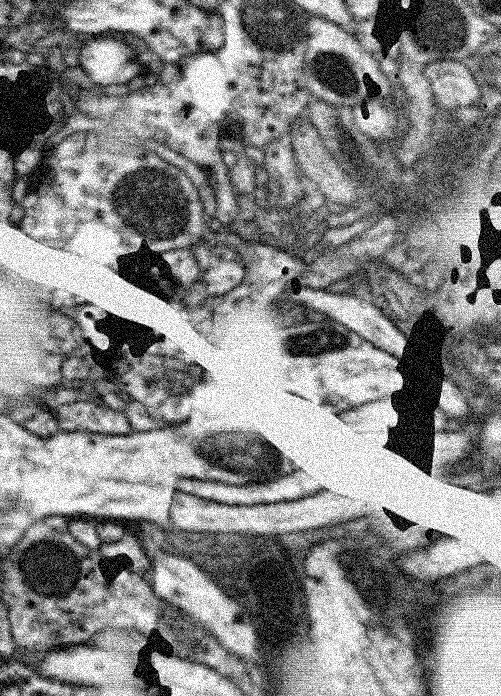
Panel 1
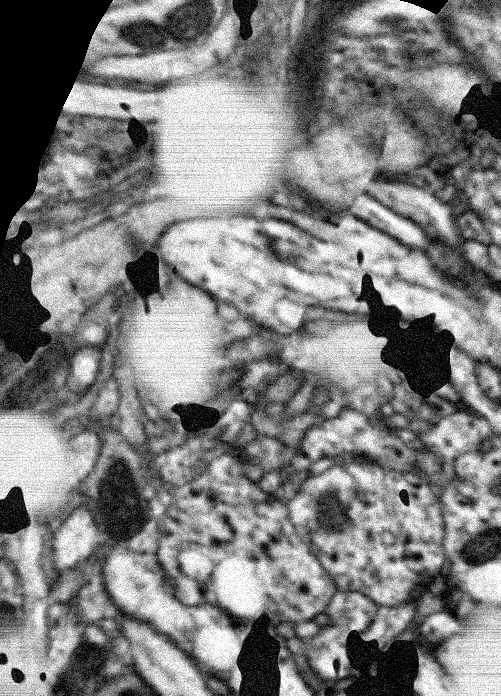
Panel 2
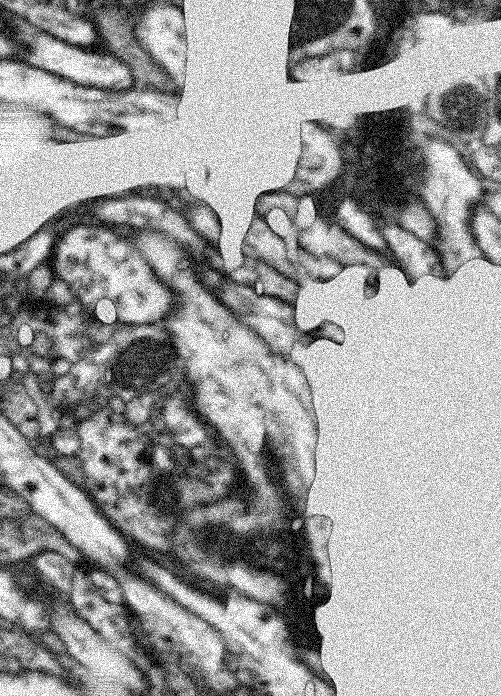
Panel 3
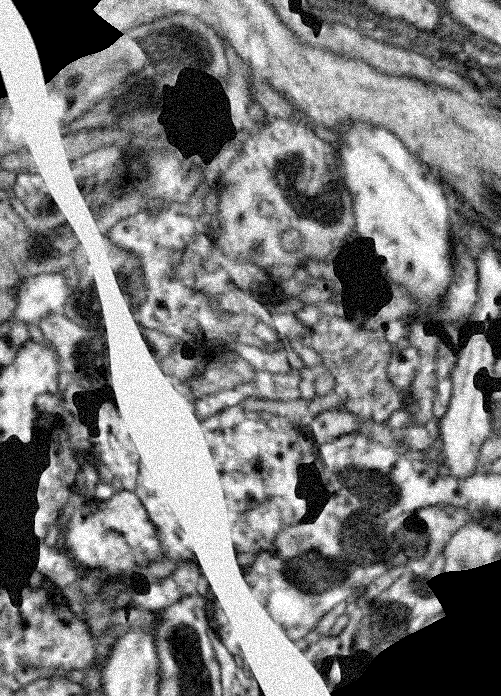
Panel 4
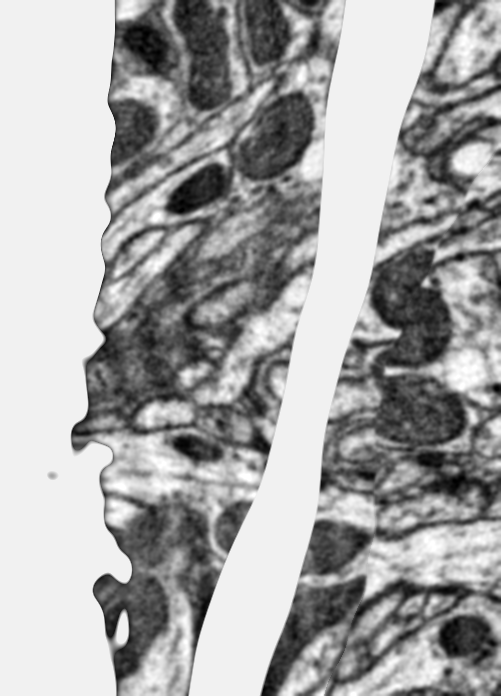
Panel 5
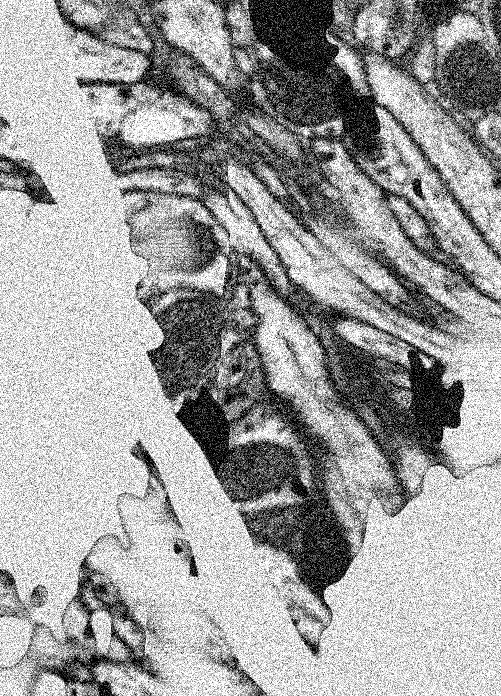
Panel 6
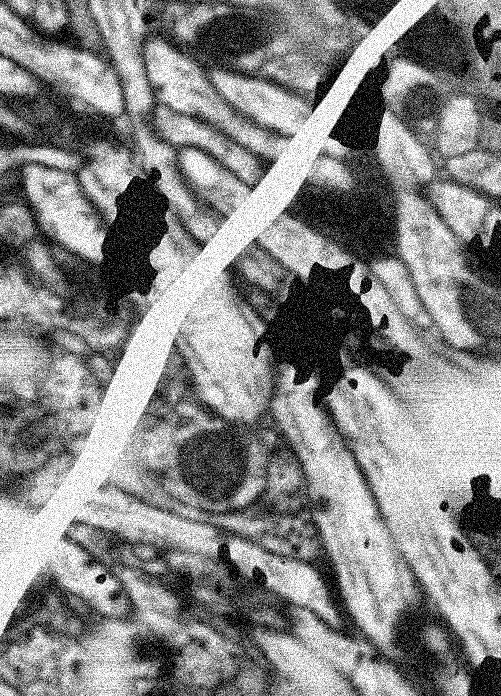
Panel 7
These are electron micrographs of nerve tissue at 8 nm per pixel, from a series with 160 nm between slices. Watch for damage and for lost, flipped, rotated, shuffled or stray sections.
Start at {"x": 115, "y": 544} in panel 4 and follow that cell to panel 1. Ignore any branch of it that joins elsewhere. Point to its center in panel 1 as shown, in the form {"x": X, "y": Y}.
{"x": 110, "y": 61}

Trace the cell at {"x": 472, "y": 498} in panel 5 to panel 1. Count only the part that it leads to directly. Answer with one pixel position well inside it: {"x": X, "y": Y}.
{"x": 81, "y": 416}

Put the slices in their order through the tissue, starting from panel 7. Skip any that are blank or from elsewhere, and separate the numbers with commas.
7, 3, 6, 5, 1, 2, 4

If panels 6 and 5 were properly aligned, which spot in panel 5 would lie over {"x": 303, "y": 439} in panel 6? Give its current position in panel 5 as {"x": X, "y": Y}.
{"x": 233, "y": 502}

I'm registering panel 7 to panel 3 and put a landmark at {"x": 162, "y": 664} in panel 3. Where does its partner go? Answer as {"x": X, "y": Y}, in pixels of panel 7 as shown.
{"x": 200, "y": 611}

